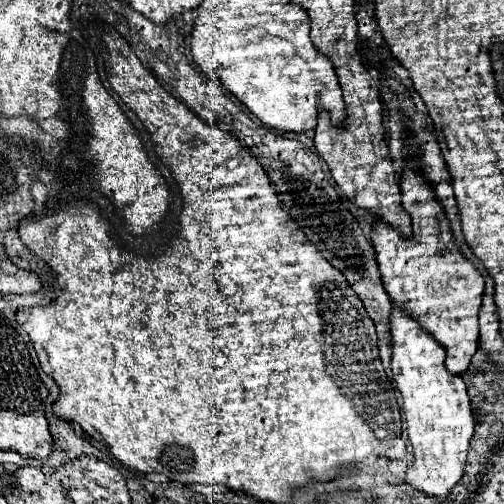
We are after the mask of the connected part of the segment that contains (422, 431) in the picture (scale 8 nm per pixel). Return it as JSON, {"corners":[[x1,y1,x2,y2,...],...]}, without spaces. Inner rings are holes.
{"corners":[[393,309,389,325,393,343,391,371,403,397,407,433,415,455,415,463,407,469,407,483,427,497,445,499,463,477,467,449,475,429,469,395,463,379,445,369,443,347,405,311]]}

